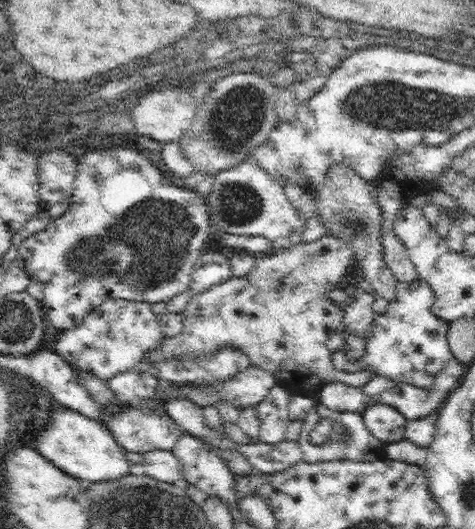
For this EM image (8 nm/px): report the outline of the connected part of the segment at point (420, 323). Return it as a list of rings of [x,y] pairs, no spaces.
[[[416,278],[411,282],[397,282],[396,299],[387,305],[383,314],[376,314],[365,335],[365,354],[362,359],[351,363],[346,357],[346,344],[344,344],[344,333],[334,332],[329,344],[332,352],[333,366],[342,373],[370,373],[373,376],[382,375],[396,382],[409,382],[410,384],[425,388],[430,386],[436,379],[438,373],[453,359],[447,340],[449,323],[440,319],[432,313],[431,307],[434,303],[434,290],[424,278]]]

